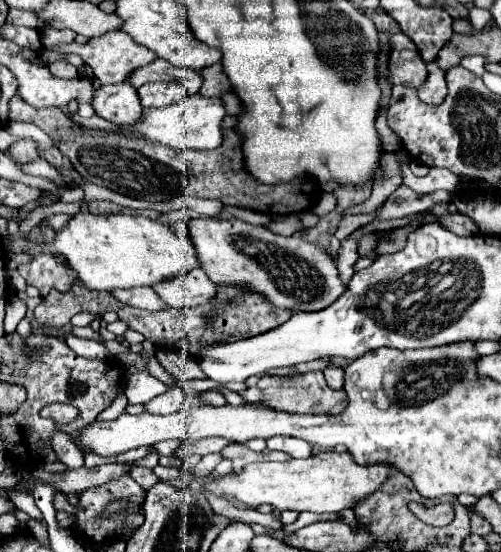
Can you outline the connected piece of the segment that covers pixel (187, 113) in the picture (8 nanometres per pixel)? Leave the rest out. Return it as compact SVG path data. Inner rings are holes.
M189 95L185 101L173 103L163 109L145 109L139 123L129 127L131 131L139 131L147 141L161 143L173 149L215 149L223 141L223 117L227 115L221 97L203 97Z

